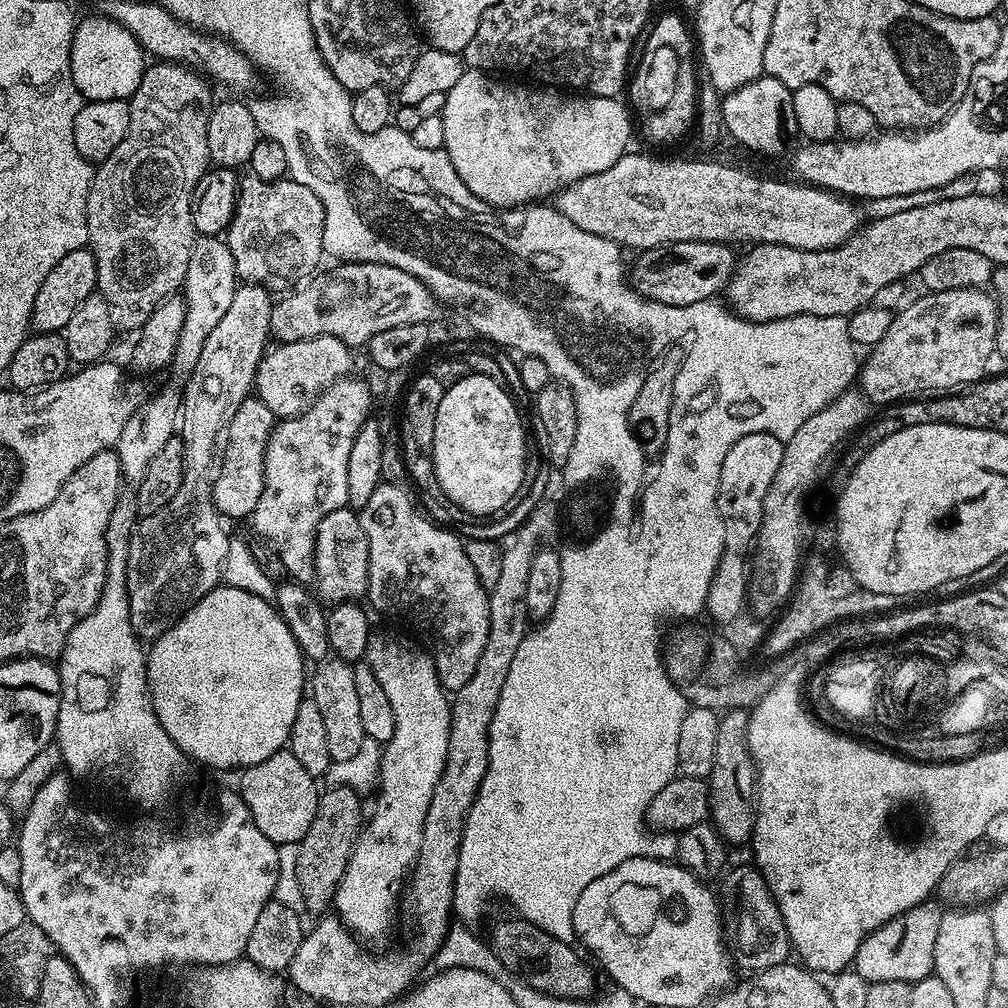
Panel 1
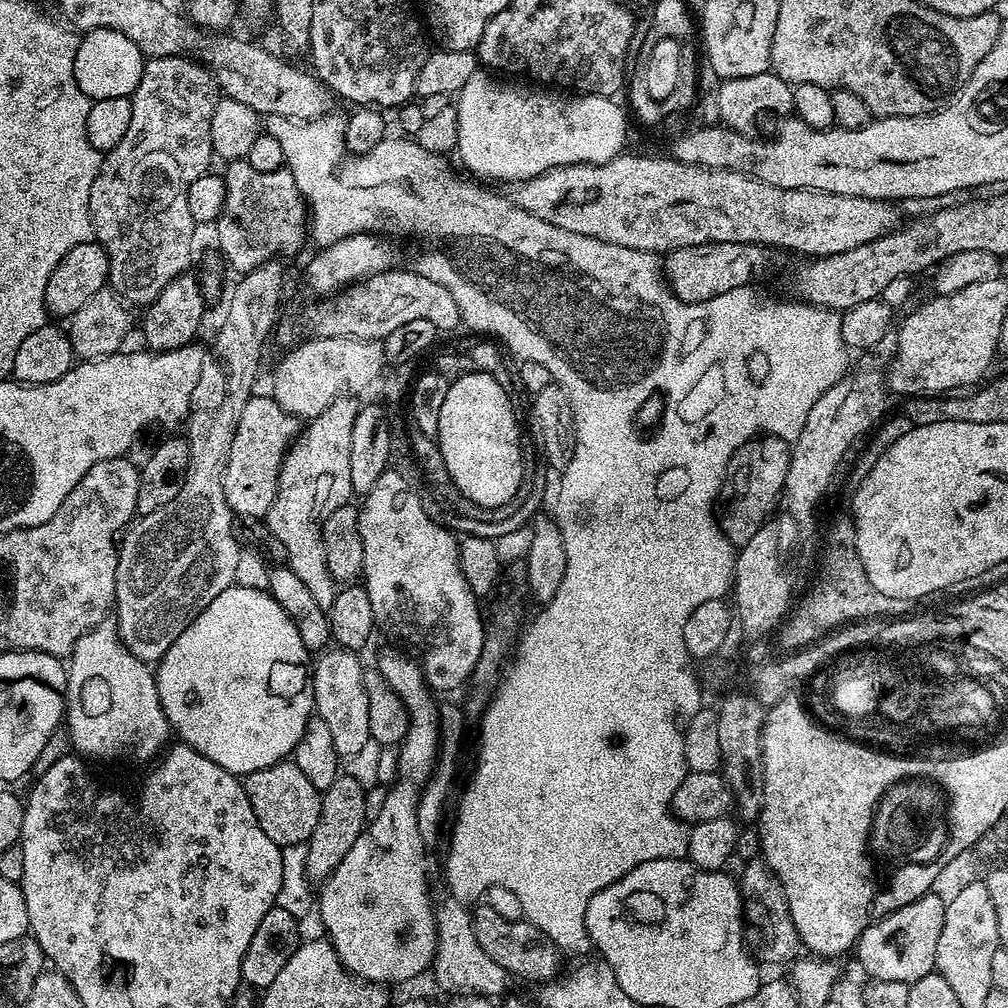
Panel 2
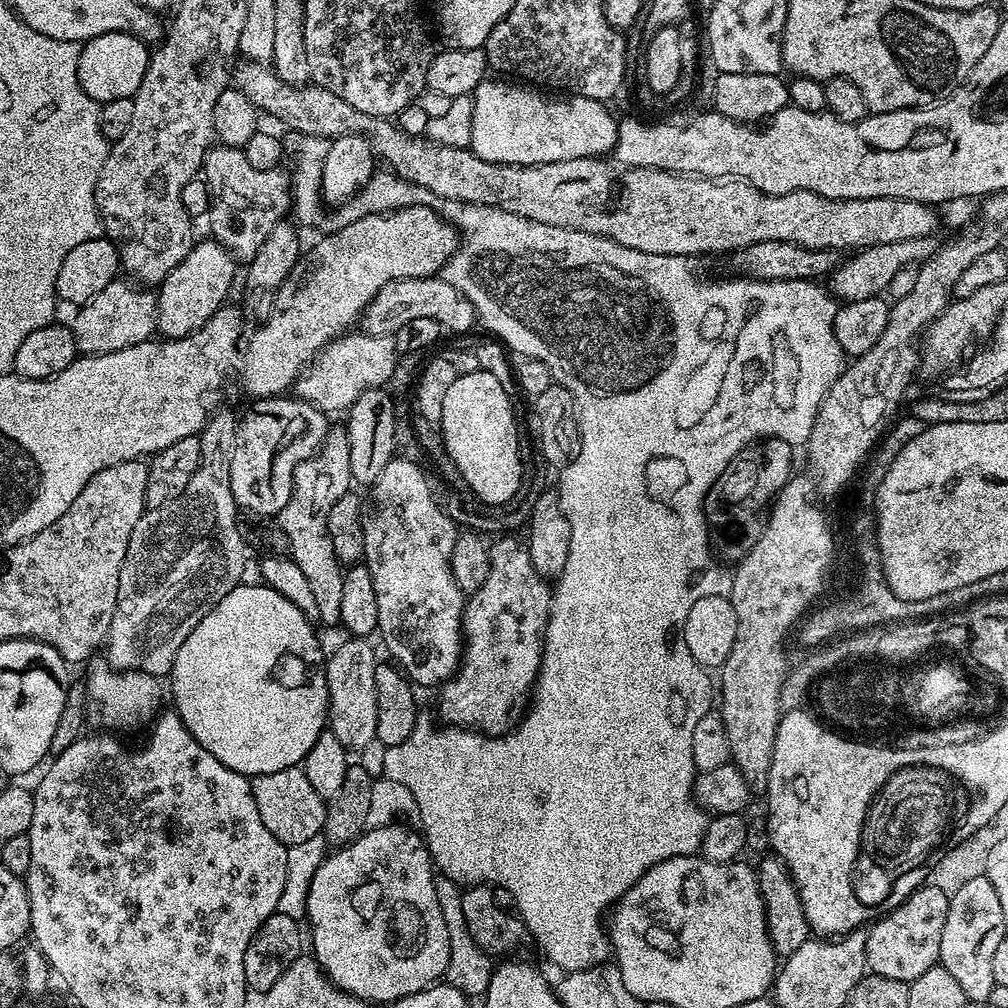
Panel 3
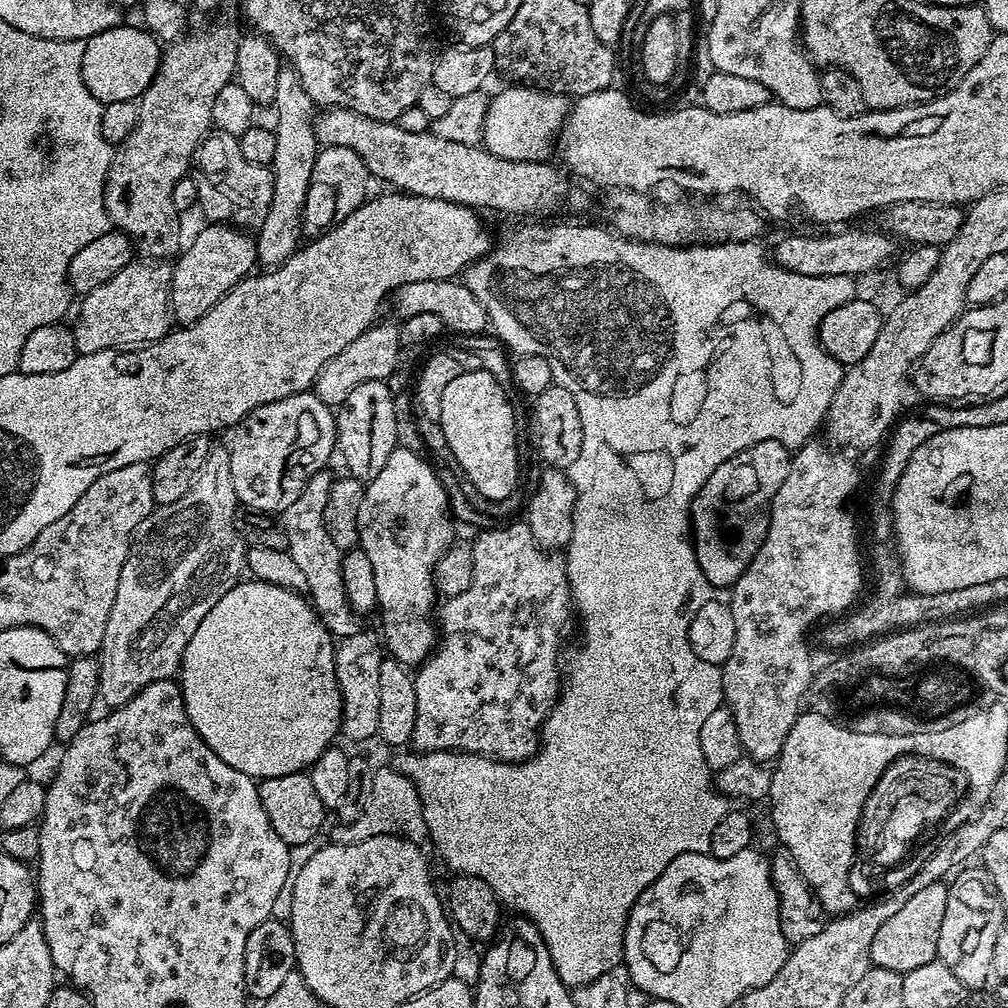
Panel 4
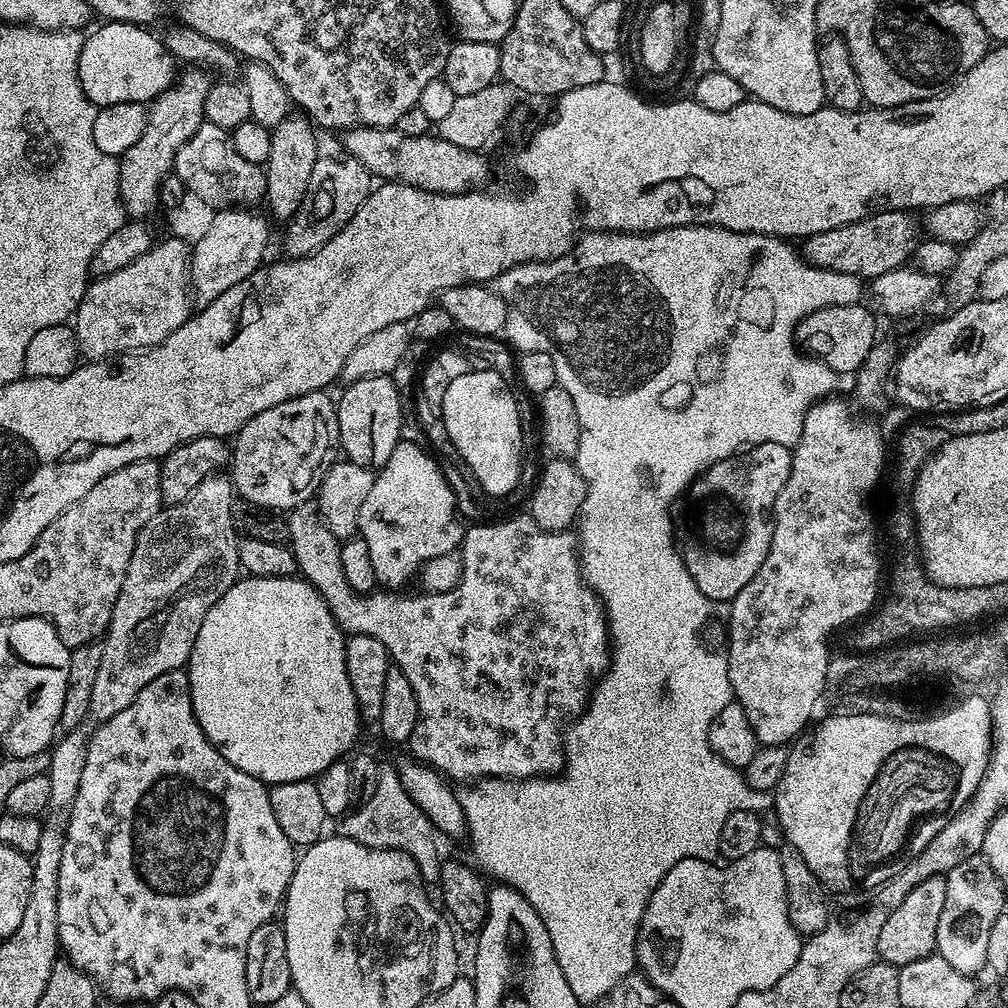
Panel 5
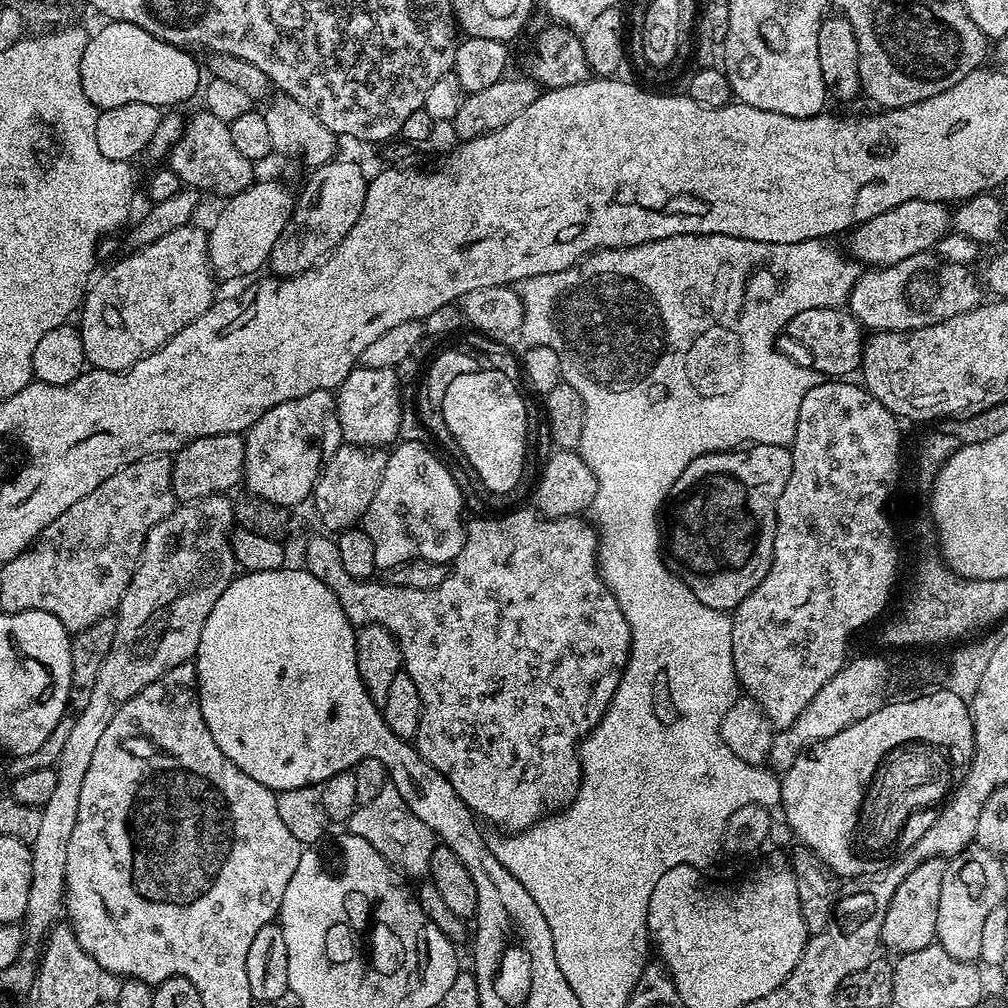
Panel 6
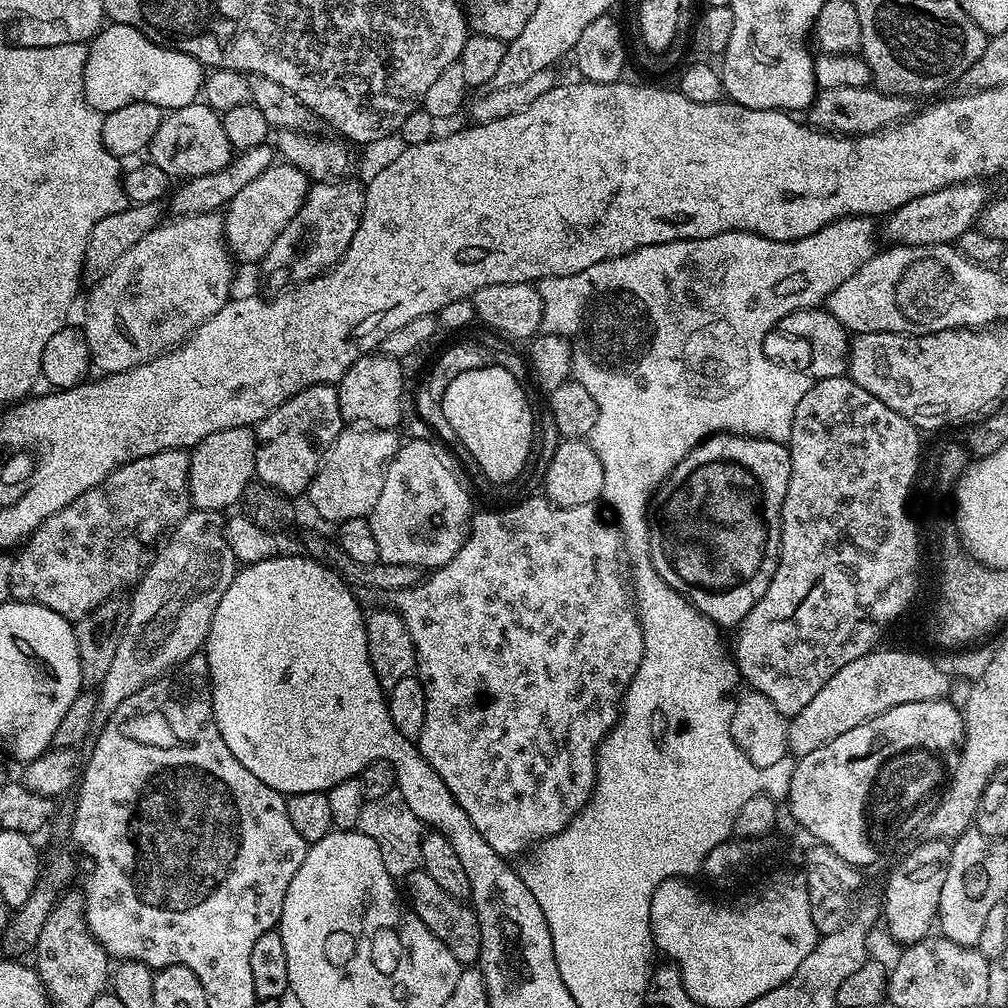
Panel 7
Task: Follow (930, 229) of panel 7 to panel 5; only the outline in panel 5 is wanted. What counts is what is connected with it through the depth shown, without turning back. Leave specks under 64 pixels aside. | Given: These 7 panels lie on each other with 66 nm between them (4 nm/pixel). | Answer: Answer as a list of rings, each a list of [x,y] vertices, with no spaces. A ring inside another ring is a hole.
[[[908,210],[873,212],[858,222],[850,222],[834,230],[822,230],[813,236],[803,237],[802,255],[809,264],[819,268],[854,274],[871,282],[875,276],[905,267],[915,257],[922,239],[922,224],[912,216],[915,215]]]

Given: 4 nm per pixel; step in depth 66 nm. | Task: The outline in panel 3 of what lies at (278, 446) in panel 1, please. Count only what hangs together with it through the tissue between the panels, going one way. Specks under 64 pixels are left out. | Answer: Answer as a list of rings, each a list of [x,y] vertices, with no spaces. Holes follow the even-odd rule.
[[[329,427],[328,435],[320,446],[320,451],[310,459],[304,460],[294,470],[292,497],[278,514],[280,529],[288,539],[288,550],[294,561],[310,582],[311,593],[318,606],[319,623],[340,624],[342,606],[342,578],[344,568],[334,554],[328,537],[328,515],[330,506],[338,502],[353,487],[350,470],[350,442],[347,427]]]

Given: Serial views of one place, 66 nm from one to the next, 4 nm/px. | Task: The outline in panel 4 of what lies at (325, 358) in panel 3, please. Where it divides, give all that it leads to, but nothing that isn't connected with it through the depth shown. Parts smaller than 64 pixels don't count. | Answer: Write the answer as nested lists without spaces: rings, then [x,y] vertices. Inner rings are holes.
[[[395,323],[373,324],[362,334],[358,334],[358,338],[354,338],[354,342],[350,342],[350,346],[342,350],[342,354],[334,354],[334,358],[330,358],[330,362],[320,371],[319,378],[315,382],[316,395],[324,404],[338,406],[346,398],[346,394],[354,390],[354,386],[362,386],[362,382],[375,380],[387,381],[400,361],[401,347],[400,329]]]

